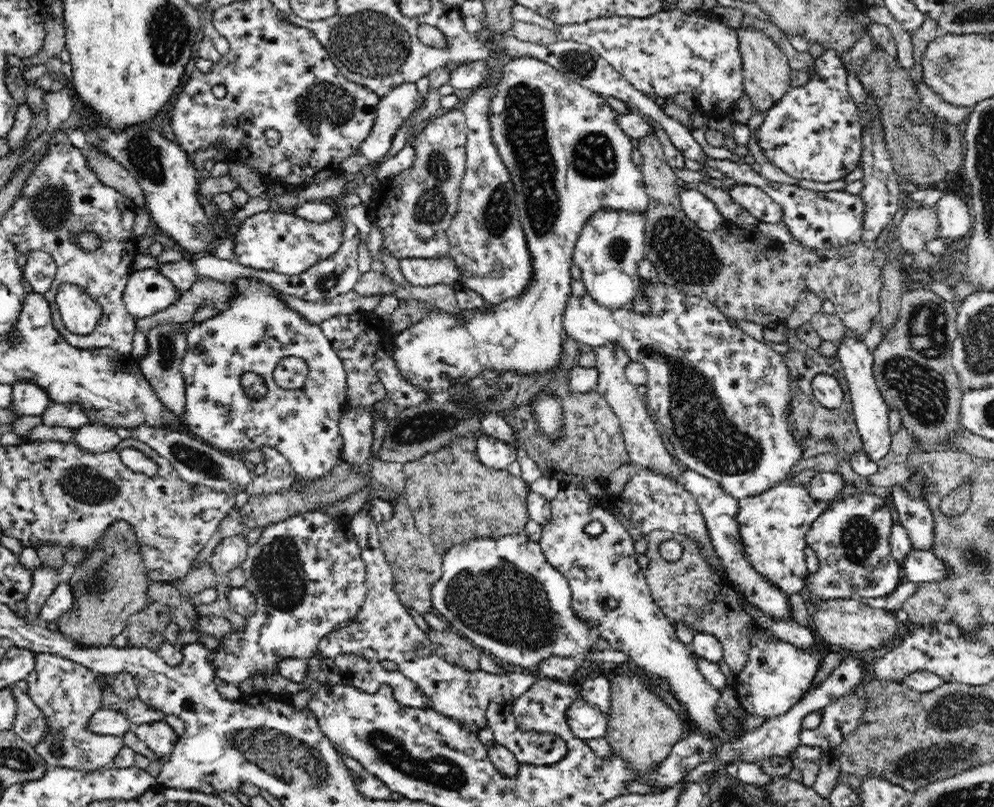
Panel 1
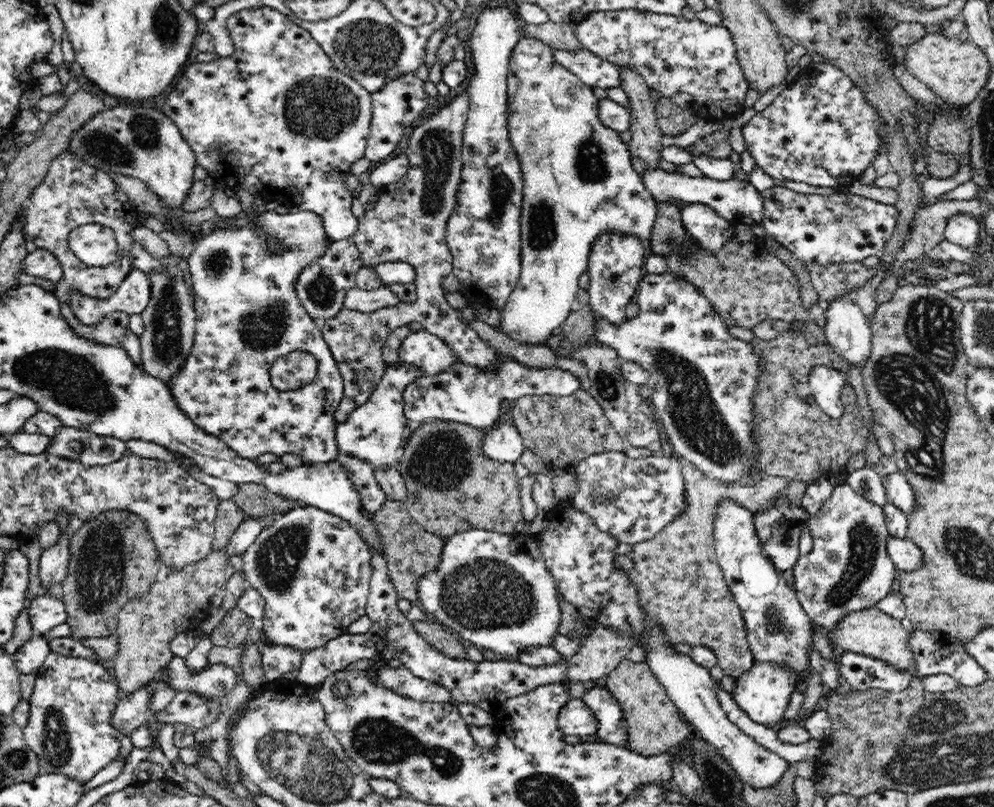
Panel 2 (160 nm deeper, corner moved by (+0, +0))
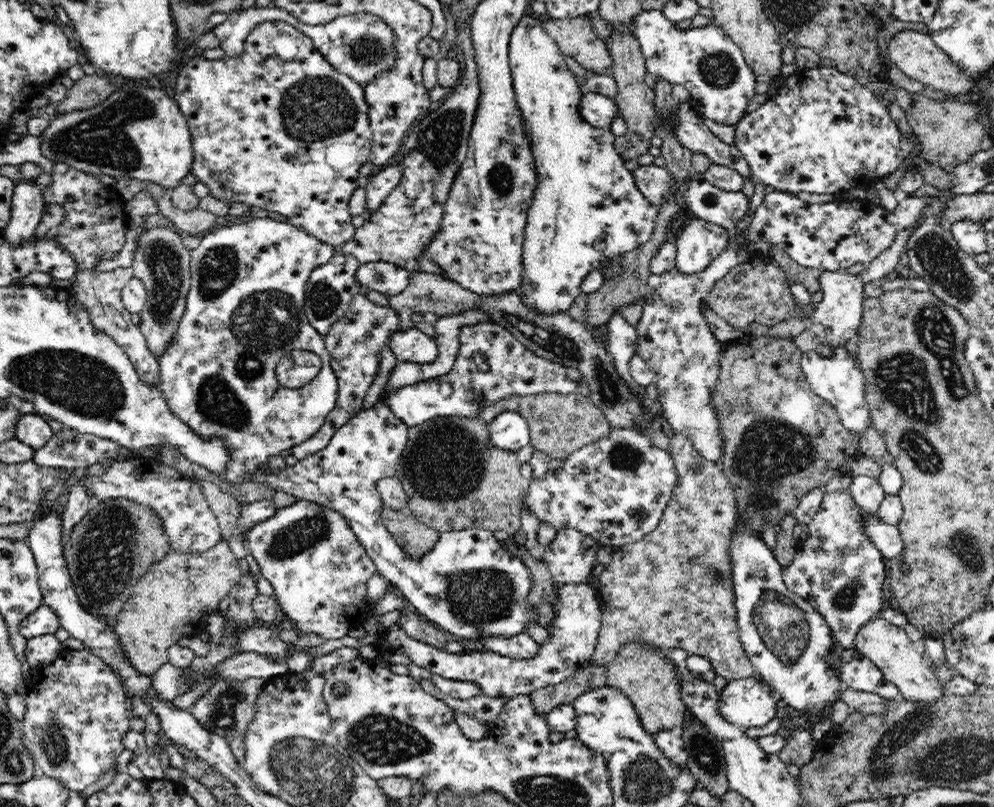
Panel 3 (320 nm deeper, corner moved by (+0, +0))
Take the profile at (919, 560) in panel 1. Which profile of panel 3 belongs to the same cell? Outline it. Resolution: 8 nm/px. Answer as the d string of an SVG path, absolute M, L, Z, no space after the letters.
M872 516L865 522L869 541L889 560L895 560L904 554L904 541L897 526L884 523L878 516Z

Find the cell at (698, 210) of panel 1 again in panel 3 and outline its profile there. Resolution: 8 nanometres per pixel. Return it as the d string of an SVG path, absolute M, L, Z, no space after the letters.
M689 219L675 237L677 257L674 267L682 274L698 274L712 262L729 242L730 230L706 222Z

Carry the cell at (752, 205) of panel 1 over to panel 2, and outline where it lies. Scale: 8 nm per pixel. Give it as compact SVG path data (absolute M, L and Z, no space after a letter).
M648 169L643 174L645 187L656 200L656 203L704 203L718 212L728 222L735 221L740 225L754 225L762 222L766 214L761 191L752 186L748 180L714 180L706 177L689 177L678 171L669 172L663 169Z

